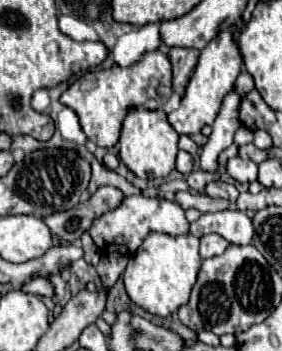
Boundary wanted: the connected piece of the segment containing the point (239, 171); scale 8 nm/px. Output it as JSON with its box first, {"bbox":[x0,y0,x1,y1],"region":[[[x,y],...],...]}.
{"bbox":[227,157,257,183],"region":[[[233,157],[227,161],[227,175],[239,183],[253,183],[257,179],[257,165],[251,159]]]}

